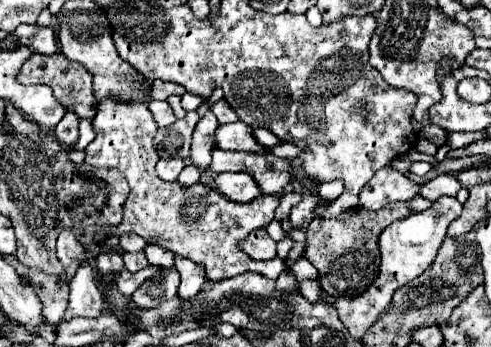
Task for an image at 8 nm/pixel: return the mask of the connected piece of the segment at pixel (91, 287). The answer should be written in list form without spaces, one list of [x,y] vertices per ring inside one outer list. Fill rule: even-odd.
[[[84,264],[70,280],[70,304],[66,308],[64,320],[72,320],[78,316],[98,318],[102,312],[104,312],[104,300],[98,288],[96,274],[88,264]]]

